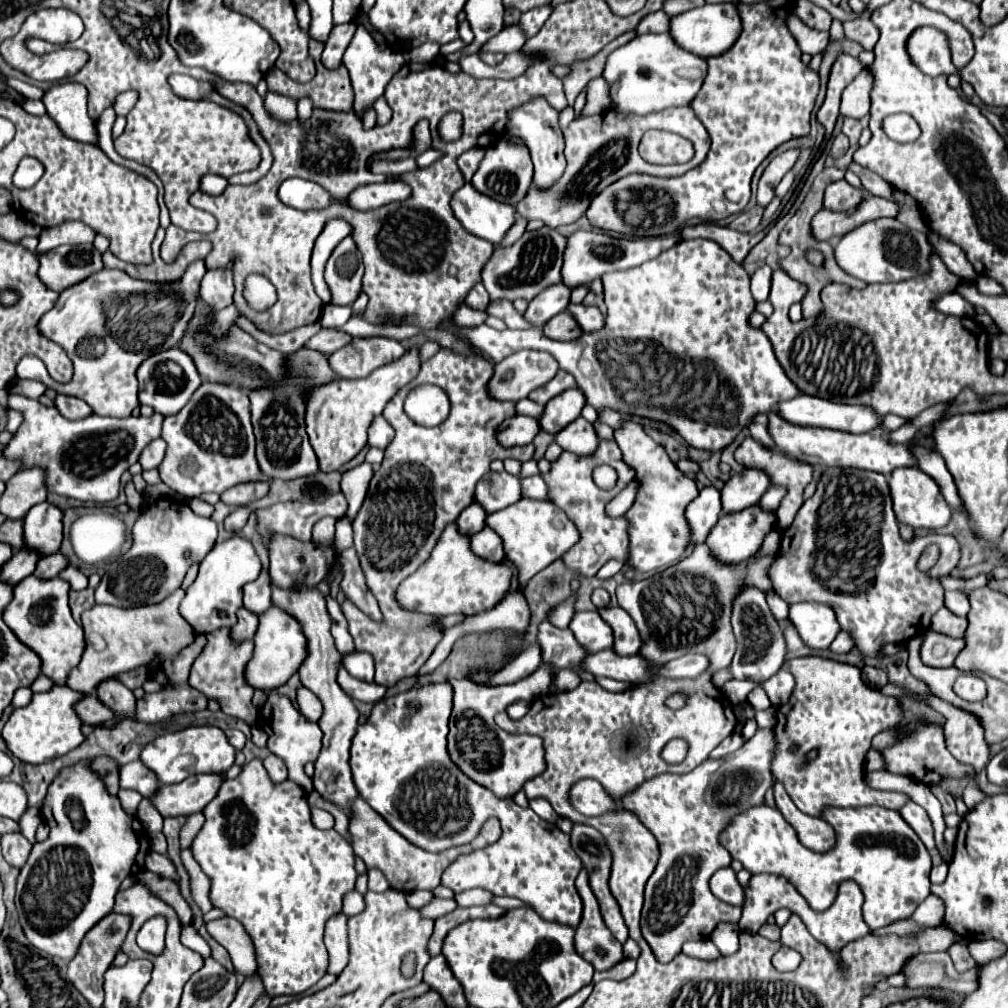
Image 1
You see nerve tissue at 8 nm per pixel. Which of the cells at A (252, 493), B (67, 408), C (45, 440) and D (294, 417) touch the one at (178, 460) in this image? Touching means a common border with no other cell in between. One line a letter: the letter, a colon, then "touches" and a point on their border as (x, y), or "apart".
A: touches (242, 483)
B: apart
C: touches (162, 426)
D: touches (257, 458)

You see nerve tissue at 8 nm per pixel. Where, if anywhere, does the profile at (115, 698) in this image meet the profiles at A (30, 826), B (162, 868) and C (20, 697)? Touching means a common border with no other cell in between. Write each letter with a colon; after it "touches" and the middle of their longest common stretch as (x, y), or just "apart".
A: apart
B: apart
C: apart

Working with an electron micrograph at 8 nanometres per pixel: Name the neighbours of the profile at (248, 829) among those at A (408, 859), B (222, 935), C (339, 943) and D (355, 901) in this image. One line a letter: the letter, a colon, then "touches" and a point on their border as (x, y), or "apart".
A: touches (352, 849)
B: touches (249, 937)
C: touches (324, 941)
D: touches (343, 896)

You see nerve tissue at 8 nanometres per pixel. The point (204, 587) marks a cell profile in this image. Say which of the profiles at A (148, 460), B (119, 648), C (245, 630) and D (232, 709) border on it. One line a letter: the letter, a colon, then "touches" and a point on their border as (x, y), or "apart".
A: apart
B: touches (182, 617)
C: touches (236, 617)
D: touches (217, 628)

